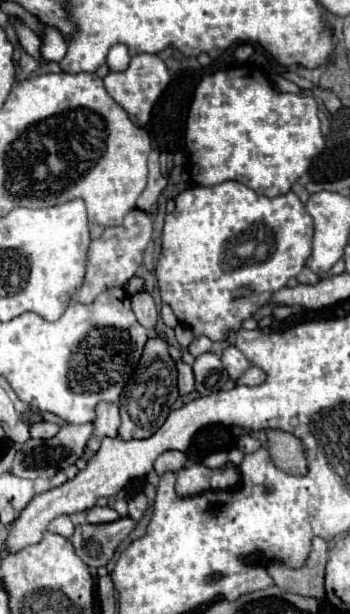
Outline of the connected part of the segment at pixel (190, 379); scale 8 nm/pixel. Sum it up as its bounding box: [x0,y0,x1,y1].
[176,359,194,395]

